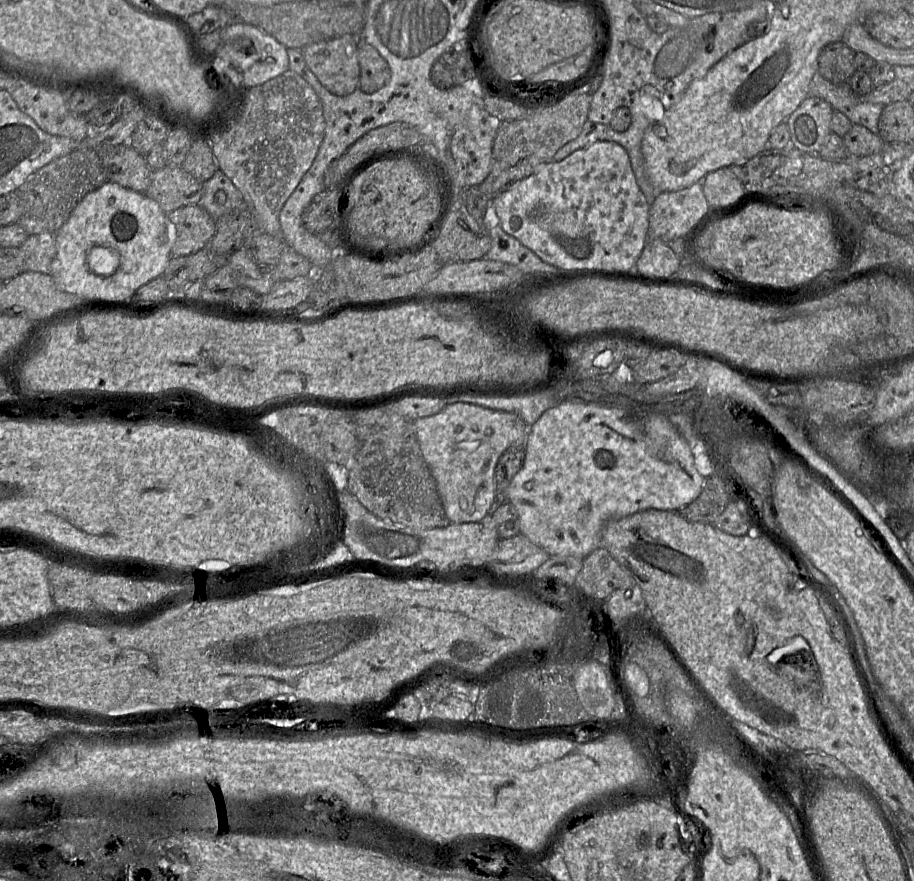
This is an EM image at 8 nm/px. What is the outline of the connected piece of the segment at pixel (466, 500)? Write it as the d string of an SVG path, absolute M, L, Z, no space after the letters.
M454 403L454 404L449 404L449 405L446 405L440 412L438 412L437 414L435 415L431 415L431 416L428 416L428 417L423 417L423 418L419 418L419 419L416 419L416 420L413 420L412 421L413 423L413 428L414 428L414 431L416 433L416 436L417 436L417 440L418 440L418 443L419 443L419 447L420 447L420 450L421 450L421 453L423 455L423 458L424 458L424 461L431 473L431 476L435 482L435 485L436 485L436 488L437 488L437 491L439 493L439 496L440 496L440 500L441 500L441 503L442 503L442 507L444 509L444 512L446 514L446 517L448 518L449 522L450 523L469 523L469 522L478 522L480 520L482 520L487 514L493 512L494 510L497 509L497 507L499 506L498 505L498 501L496 500L496 489L495 489L495 467L497 465L497 462L500 458L500 456L508 449L510 448L511 446L524 446L524 453L525 453L525 446L526 446L526 442L527 442L527 436L528 436L528 428L530 426L528 426L523 419L521 419L518 415L514 414L514 413L509 413L509 412L504 412L504 411L497 411L497 410L491 410L491 409L488 409L488 408L484 408L484 407L481 407L481 406L478 406L478 405L473 405L473 404L469 404L469 403Z

